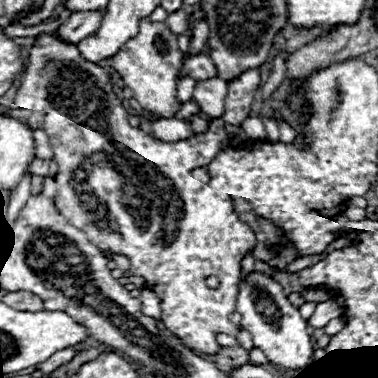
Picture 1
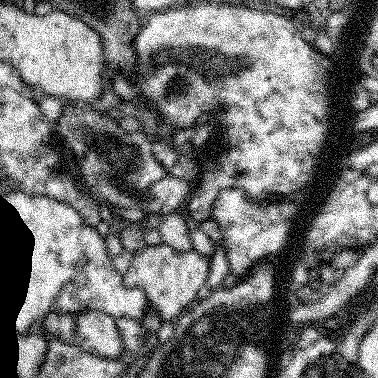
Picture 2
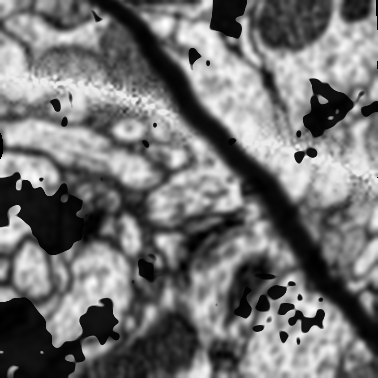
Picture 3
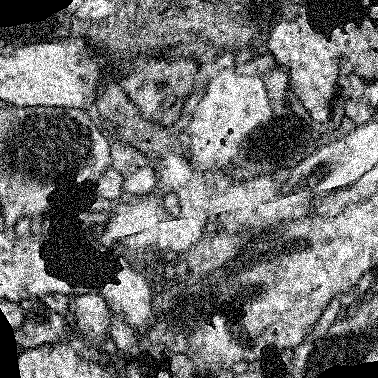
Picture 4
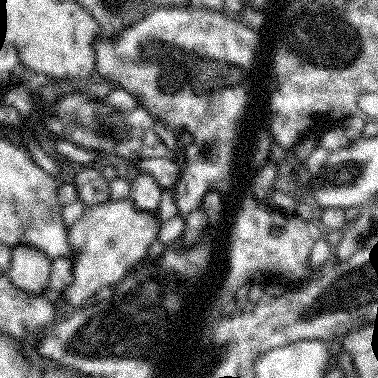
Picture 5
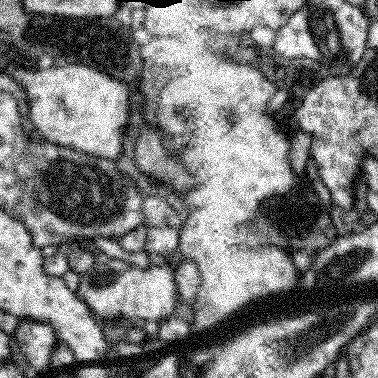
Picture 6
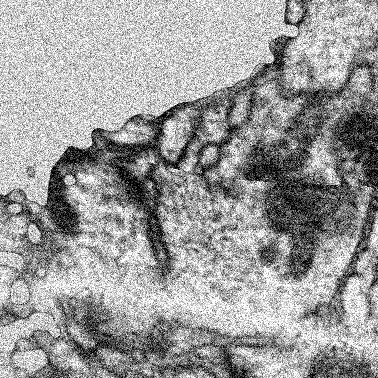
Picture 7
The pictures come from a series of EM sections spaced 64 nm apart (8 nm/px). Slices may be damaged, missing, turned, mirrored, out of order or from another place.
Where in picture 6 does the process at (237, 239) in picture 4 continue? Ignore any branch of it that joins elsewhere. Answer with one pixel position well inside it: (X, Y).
(177, 330)

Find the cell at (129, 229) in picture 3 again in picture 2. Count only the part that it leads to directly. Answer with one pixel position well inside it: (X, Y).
(175, 230)

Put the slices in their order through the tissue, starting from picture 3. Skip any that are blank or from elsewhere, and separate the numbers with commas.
3, 7, 5, 2, 1, 6, 4

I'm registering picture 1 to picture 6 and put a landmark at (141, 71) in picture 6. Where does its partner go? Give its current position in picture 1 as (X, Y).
(376, 39)

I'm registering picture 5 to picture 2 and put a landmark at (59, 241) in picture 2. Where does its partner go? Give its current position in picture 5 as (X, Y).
(1, 184)

